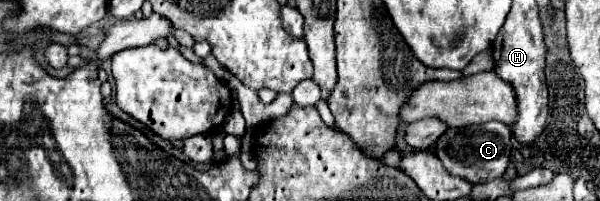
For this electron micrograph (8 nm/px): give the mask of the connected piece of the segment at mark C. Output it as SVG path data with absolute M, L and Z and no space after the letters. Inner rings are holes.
M488 121L482 125L470 125L460 129L450 127L436 141L436 149L434 149L434 155L442 161L444 169L450 175L462 177L470 183L486 183L496 177L502 177L502 173L508 167L510 153L512 153L512 131L508 125L500 121ZM482 171L486 171L486 177L480 175Z

